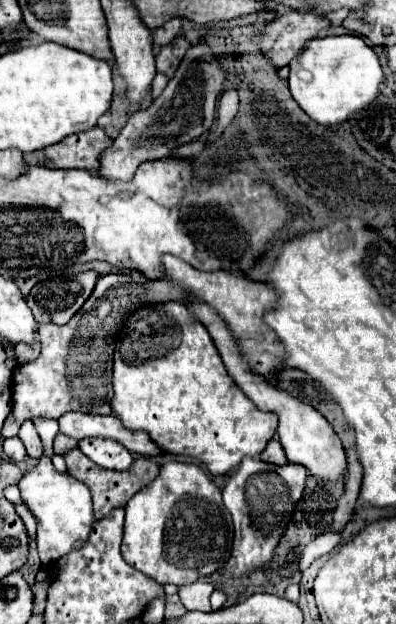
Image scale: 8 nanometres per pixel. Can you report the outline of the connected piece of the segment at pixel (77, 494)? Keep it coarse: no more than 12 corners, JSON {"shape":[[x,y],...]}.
{"shape":[[35,419],[45,447],[19,481],[37,519],[41,563],[87,543],[87,485],[53,469],[57,421]]}

